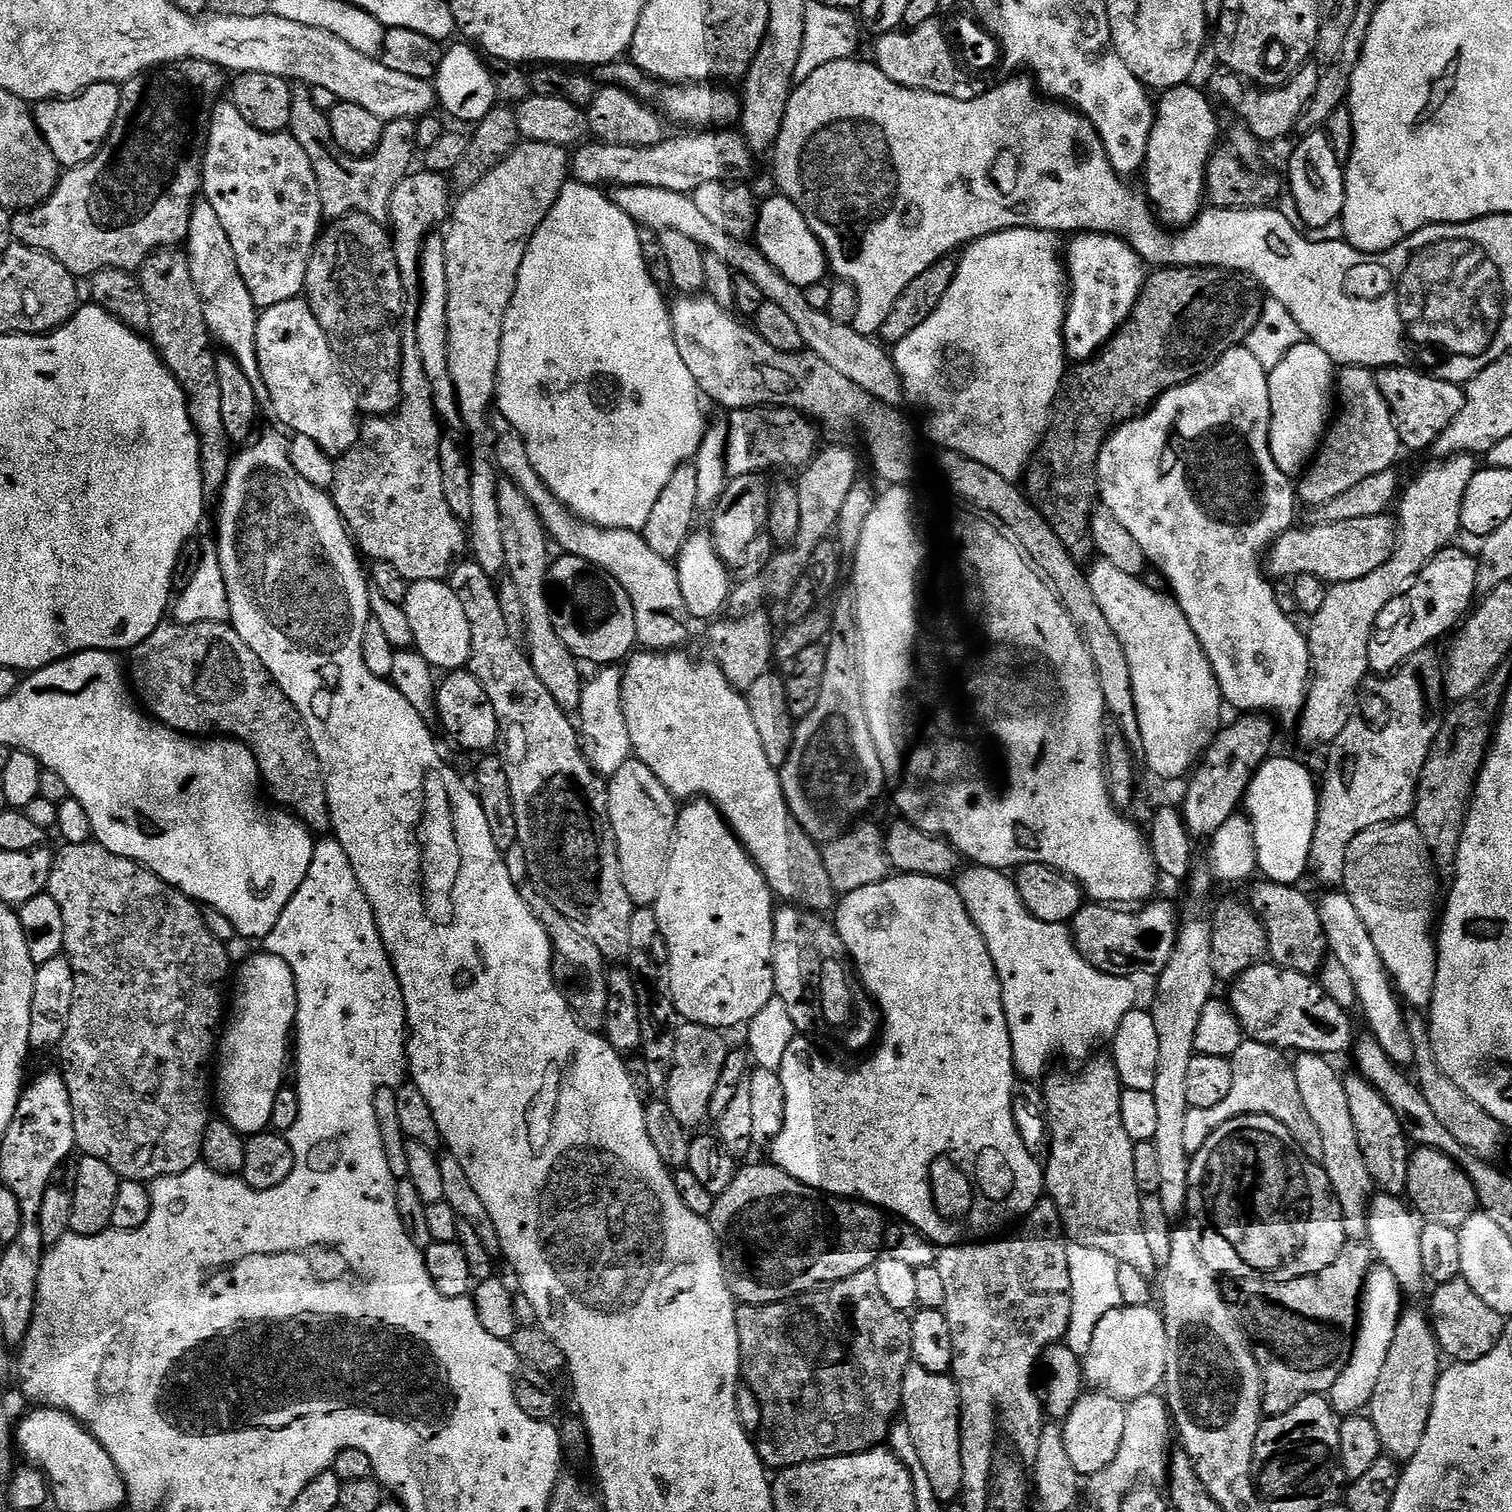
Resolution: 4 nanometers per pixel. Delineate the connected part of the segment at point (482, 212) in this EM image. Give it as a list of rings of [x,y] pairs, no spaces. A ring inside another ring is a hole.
[[[521,142],[502,163],[494,166],[482,182],[474,185],[455,201],[450,212],[452,229],[446,232],[446,282],[448,283],[448,361],[450,378],[454,378],[460,419],[472,428],[485,427],[496,399],[496,375],[506,310],[514,298],[522,258],[538,226],[550,214],[560,191],[570,180],[570,152],[553,144]]]

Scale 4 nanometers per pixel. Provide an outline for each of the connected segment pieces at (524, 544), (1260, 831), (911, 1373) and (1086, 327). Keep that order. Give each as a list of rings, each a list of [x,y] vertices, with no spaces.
[[[504,478],[497,483],[496,490],[498,515],[502,518],[502,543],[506,549],[506,575],[514,580],[525,600],[526,655],[532,661],[538,678],[542,678],[546,690],[554,694],[554,702],[558,702],[564,712],[575,713],[580,707],[584,689],[580,680],[581,665],[564,645],[562,638],[558,638],[552,621],[553,609],[550,604],[548,608],[548,596],[544,593],[544,587],[548,584],[550,537],[544,530],[544,523],[530,506],[530,500],[518,490],[518,486]]]
[[[1276,754],[1256,769],[1242,808],[1252,821],[1257,869],[1267,879],[1296,886],[1304,872],[1306,876],[1319,805],[1318,780],[1308,773],[1306,765]]]
[[[916,1363],[908,1365],[904,1375],[902,1420],[914,1438],[914,1450],[922,1458],[922,1466],[930,1477],[930,1486],[939,1500],[959,1501],[964,1491],[962,1442],[960,1441],[960,1391],[948,1374],[922,1370]]]
[[[1085,232],[1071,237],[1066,244],[1066,284],[1070,291],[1066,296],[1064,313],[1064,350],[1072,362],[1091,360],[1104,345],[1115,336],[1120,325],[1128,321],[1136,299],[1144,288],[1146,265],[1137,252],[1119,236],[1103,232]]]

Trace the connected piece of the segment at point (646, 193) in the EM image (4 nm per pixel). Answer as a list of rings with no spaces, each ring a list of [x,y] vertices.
[[[616,186],[611,189],[612,200],[641,229],[653,228],[656,234],[666,230],[678,230],[678,234],[686,234],[700,249],[703,249],[709,256],[717,256],[732,271],[741,276],[748,276],[748,280],[764,295],[763,299],[774,306],[782,306],[786,310],[786,315],[798,325],[798,334],[802,334],[804,348],[818,354],[822,362],[834,366],[838,374],[850,378],[850,382],[862,386],[866,394],[874,394],[882,403],[889,404],[892,408],[900,408],[905,403],[904,383],[896,369],[895,359],[883,352],[875,339],[858,334],[851,325],[839,325],[828,318],[820,308],[815,308],[808,301],[809,293],[803,288],[794,286],[792,282],[786,282],[774,266],[764,255],[755,243],[739,236],[726,234],[724,230],[718,230],[718,226],[713,226],[706,217],[698,210],[698,206],[692,200],[691,195],[683,192],[671,192],[670,190],[658,190],[654,186],[626,186],[625,188]]]

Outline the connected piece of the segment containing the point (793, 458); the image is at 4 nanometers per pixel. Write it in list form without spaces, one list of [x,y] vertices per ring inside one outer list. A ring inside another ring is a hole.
[[[737,408],[727,413],[728,441],[724,461],[729,477],[767,473],[767,468],[803,470],[818,451],[818,428],[792,408]]]

